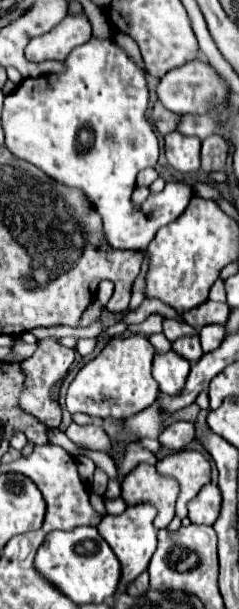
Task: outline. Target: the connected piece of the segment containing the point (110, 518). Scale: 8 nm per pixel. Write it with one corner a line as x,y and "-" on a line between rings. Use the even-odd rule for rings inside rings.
144,503
144,505
126,507
126,511
122,515
106,515
98,525
100,535
112,547
114,555
118,557
118,561
122,565
120,591
126,591
126,585
130,581
134,581
134,577
138,577
140,573
144,573
148,569
150,557
152,557
152,553
156,549
156,529
152,525
154,517
156,517
156,509
152,505
148,505
148,503

